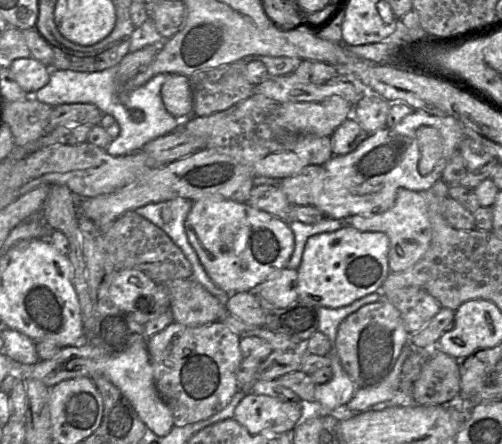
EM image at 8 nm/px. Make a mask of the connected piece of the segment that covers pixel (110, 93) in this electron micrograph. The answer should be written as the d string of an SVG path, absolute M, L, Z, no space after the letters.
M118 66L100 72L51 69L49 82L29 95L52 107L61 104L90 103L96 105L103 114L112 115L120 126L120 133L108 145L106 151L114 157L138 152L150 141L178 130L185 123L186 119L172 116L162 101L161 88L169 78L169 73L158 74L143 86L123 95L119 93L117 70Z

